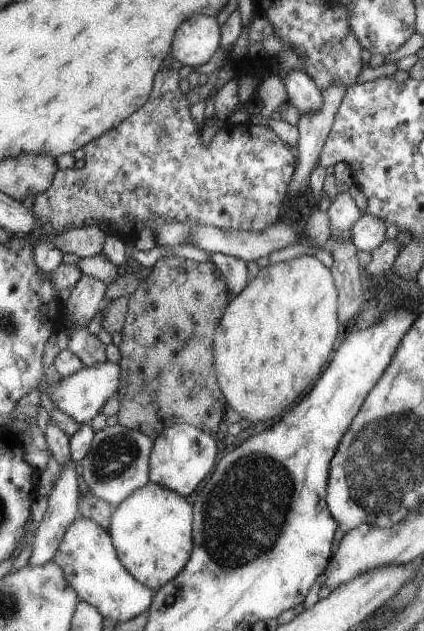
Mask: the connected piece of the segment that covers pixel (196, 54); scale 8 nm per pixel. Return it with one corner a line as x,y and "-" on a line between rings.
192,16
175,30
170,60
196,70
205,64
219,46
218,17

